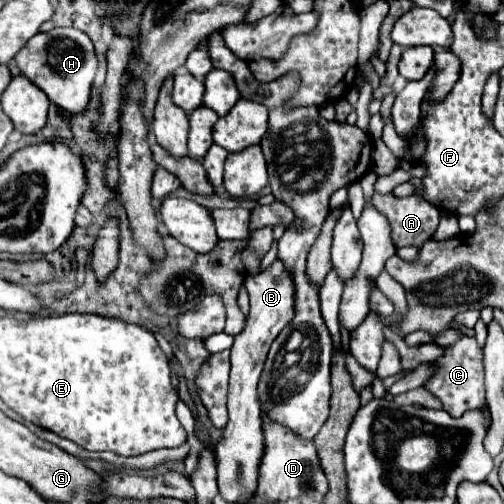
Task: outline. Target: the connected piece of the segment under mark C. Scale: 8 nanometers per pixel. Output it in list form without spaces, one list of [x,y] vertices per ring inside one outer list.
[[[461,335],[453,345],[445,347],[443,357],[435,359],[433,365],[437,367],[437,371],[425,381],[423,387],[443,403],[443,409],[451,417],[461,417],[469,409],[487,407],[483,383],[483,349],[479,349],[475,337]]]

